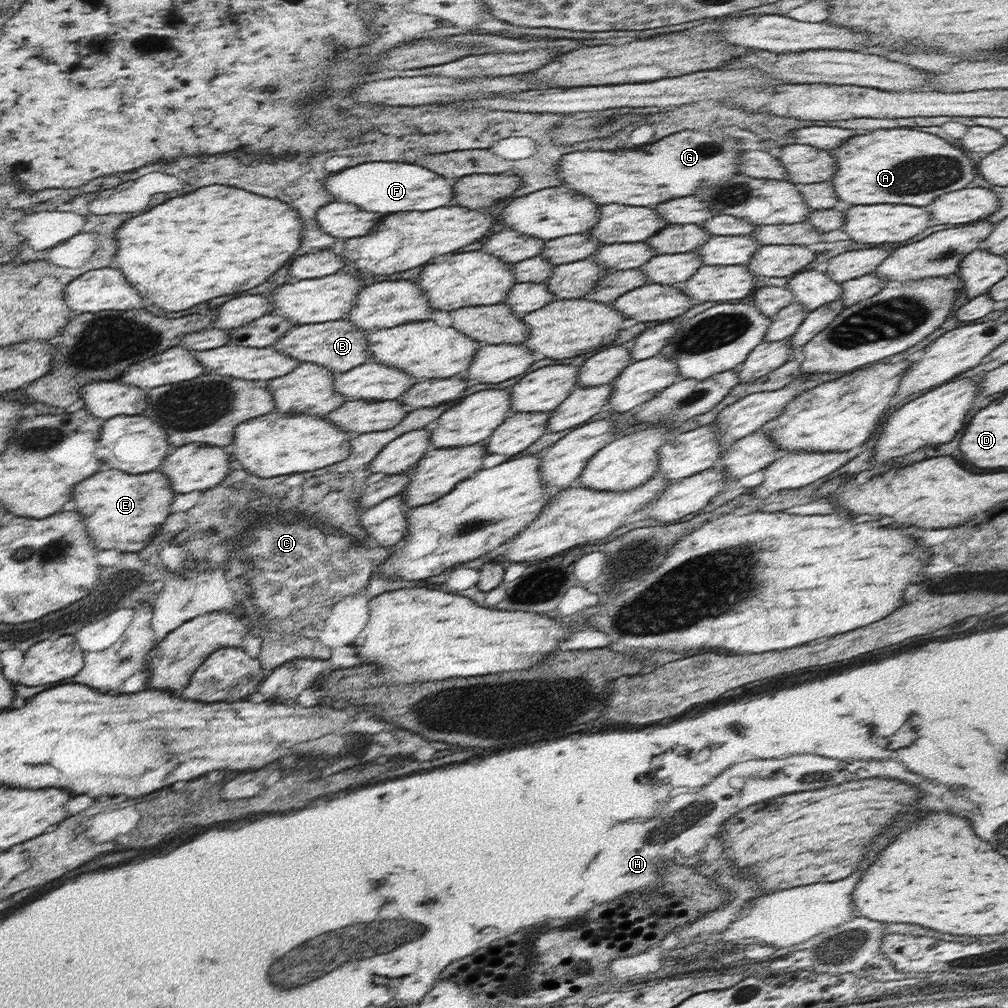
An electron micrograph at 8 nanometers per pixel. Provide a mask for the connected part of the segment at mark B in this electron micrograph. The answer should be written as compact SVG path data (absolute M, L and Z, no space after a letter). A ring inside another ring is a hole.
M344 317L326 323L294 325L273 344L273 347L278 352L283 352L286 356L299 360L300 363L323 364L337 375L351 368L356 368L366 359L372 358L365 334L366 331L356 328L349 318Z

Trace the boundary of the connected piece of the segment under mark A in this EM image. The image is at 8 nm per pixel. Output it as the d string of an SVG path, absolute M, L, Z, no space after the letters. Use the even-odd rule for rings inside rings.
M910 127L878 128L868 134L852 135L838 148L831 151L838 168L832 185L840 201L850 205L908 204L926 206L934 202L940 194L962 190L975 179L978 173L976 164L963 148L956 147L946 140Z

